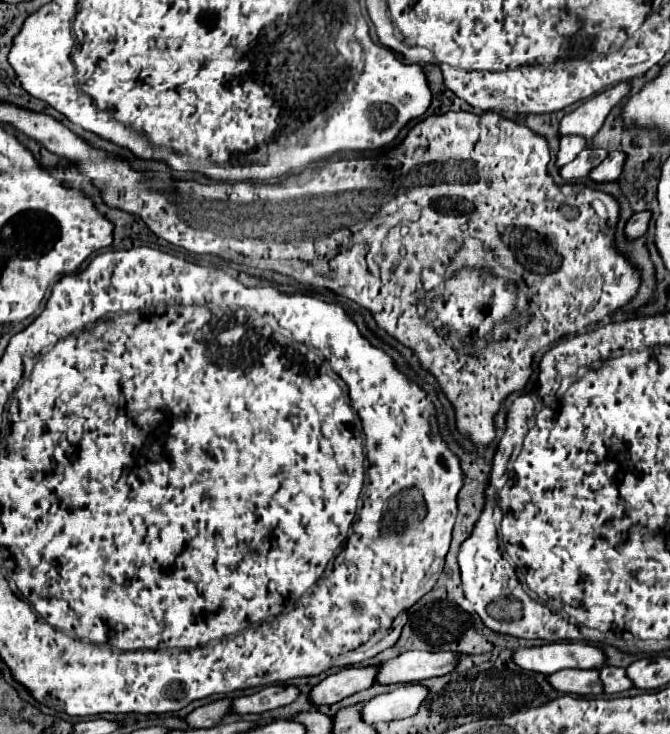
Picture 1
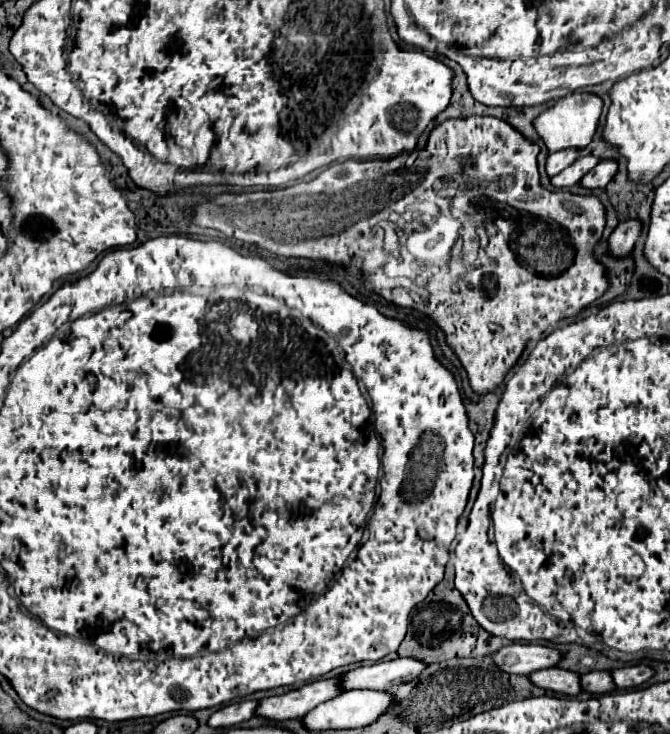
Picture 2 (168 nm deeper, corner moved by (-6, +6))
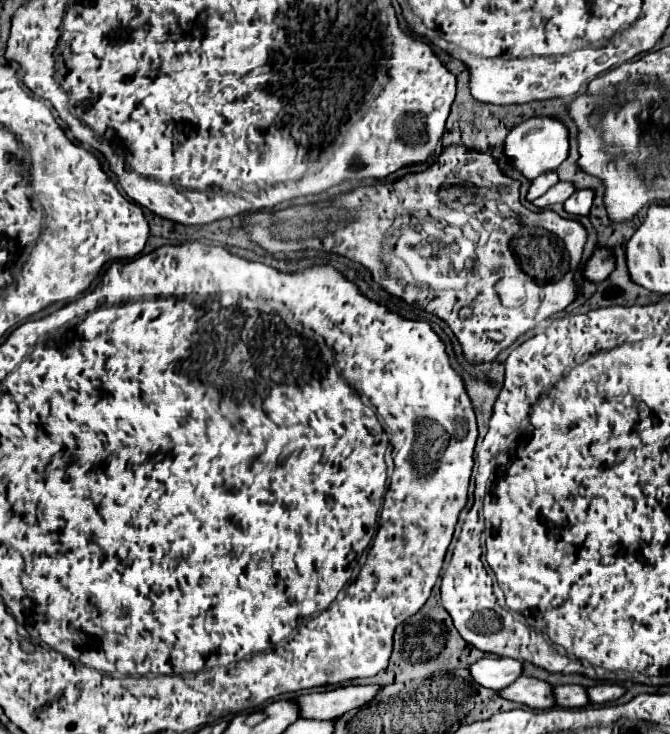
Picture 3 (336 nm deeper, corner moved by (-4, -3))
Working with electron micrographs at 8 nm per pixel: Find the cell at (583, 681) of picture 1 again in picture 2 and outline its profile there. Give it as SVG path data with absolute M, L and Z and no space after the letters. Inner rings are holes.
M549 667L549 669L539 669L529 675L531 683L545 691L553 691L559 695L579 695L581 685L579 685L579 675L573 671L565 671L559 667Z

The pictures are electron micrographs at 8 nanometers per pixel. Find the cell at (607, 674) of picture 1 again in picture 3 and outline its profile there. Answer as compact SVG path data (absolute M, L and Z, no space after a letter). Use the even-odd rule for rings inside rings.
M555 686L557 706L563 708L583 708L589 704L585 686Z

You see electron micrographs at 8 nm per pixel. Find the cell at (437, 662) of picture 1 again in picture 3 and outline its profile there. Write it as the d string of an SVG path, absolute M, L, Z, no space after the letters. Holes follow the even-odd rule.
M367 684L367 686L339 686L335 690L327 692L311 692L297 696L297 702L301 704L301 718L339 718L345 712L359 708L373 700L373 696L381 690L379 684Z

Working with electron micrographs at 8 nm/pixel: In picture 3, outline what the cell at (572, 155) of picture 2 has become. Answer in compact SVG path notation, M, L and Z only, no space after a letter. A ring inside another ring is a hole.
M551 170L551 172L545 172L545 174L541 174L539 178L535 178L533 180L533 184L531 184L531 188L529 188L529 194L527 194L527 200L535 200L535 198L539 198L539 196L543 196L551 186L555 186L559 182L559 176L557 176L557 172L555 170Z

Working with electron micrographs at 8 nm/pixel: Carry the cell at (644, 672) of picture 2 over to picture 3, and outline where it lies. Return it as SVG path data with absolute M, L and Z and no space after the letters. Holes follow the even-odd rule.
M605 682L605 684L597 684L597 686L587 688L587 692L589 692L589 700L591 700L593 704L605 704L605 702L613 702L613 700L621 698L627 690L625 690L625 686L621 686L621 684Z

